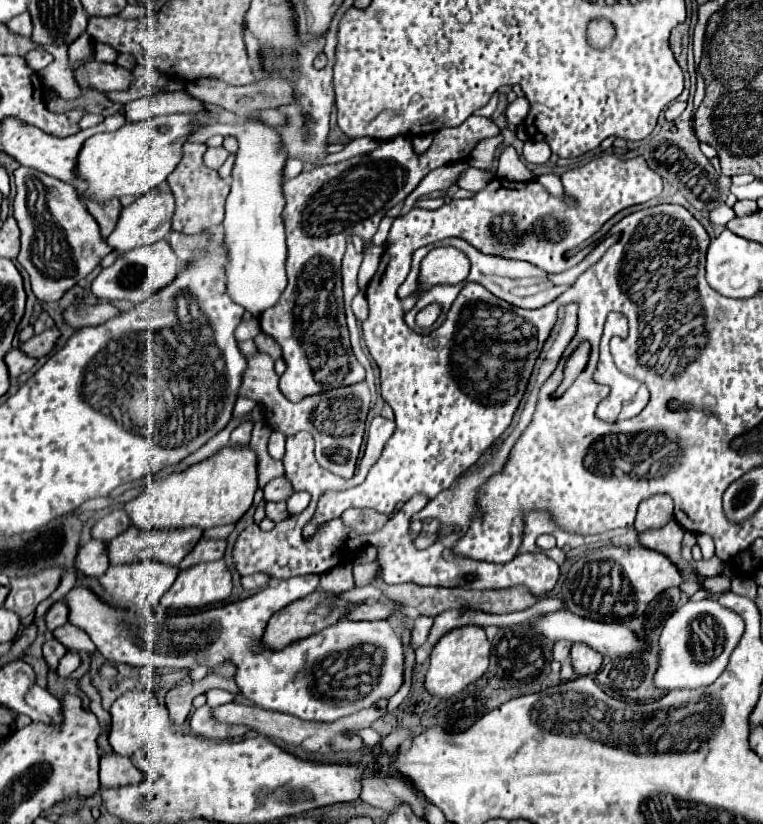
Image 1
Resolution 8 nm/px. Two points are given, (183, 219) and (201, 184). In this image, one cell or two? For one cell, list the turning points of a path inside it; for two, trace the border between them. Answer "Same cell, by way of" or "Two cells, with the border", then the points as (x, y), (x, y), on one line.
Same cell, by way of (195, 202)

